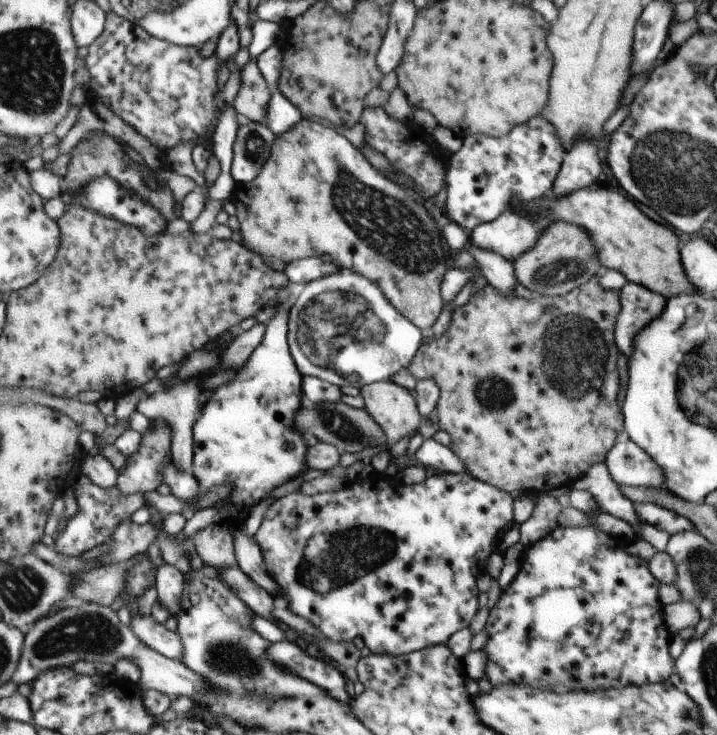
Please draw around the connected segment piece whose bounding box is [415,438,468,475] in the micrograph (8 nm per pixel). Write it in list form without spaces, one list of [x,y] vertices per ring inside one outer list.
[[[425,439],[415,453],[416,462],[420,462],[420,467],[432,468],[439,473],[466,473],[464,464],[451,451],[450,447],[442,446],[432,439]]]

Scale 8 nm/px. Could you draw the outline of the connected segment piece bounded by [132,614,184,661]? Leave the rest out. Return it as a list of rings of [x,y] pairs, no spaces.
[[[137,614],[132,622],[132,628],[137,635],[150,644],[154,650],[162,652],[174,660],[184,656],[184,641],[179,631],[171,631],[164,622],[158,622],[154,614]]]

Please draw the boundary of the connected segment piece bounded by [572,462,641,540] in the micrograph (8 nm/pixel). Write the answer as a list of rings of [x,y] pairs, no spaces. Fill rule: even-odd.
[[[605,462],[592,465],[580,480],[573,482],[572,488],[590,491],[600,506],[600,513],[608,513],[628,522],[636,534],[635,540],[640,539],[637,535],[641,520],[637,517],[633,502],[622,494],[620,485],[612,480]]]

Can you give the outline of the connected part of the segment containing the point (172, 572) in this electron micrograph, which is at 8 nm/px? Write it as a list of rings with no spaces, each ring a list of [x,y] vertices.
[[[165,562],[159,567],[157,584],[160,590],[160,598],[164,606],[172,612],[172,615],[178,614],[182,608],[182,598],[186,594],[187,575],[183,568],[172,562]]]

